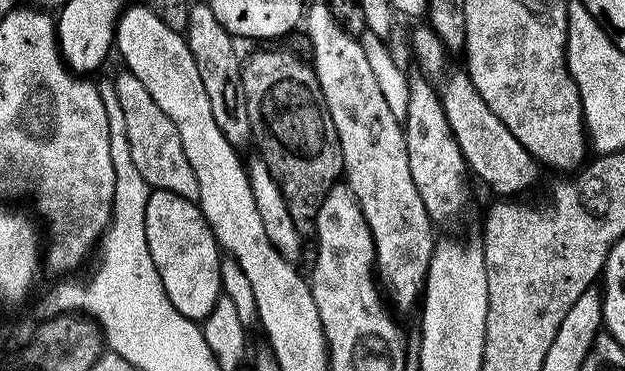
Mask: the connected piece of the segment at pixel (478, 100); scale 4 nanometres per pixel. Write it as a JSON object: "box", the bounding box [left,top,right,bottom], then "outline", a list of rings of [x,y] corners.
{"box":[439,71,538,198],"outline":[[[466,71],[451,73],[439,86],[442,108],[445,110],[446,121],[454,134],[458,148],[462,152],[463,160],[468,169],[499,198],[513,198],[525,191],[537,178],[538,161],[528,154],[517,138],[492,110],[477,88],[468,78]]]}

